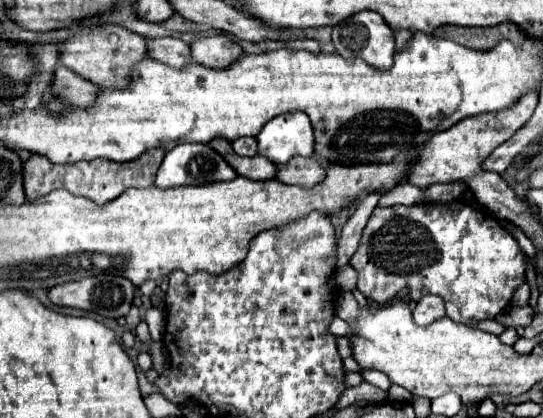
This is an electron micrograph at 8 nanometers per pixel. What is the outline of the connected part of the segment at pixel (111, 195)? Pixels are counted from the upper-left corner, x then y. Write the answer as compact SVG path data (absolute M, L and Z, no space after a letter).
M152 149L152 153L144 153L144 157L138 157L130 163L112 163L104 159L92 159L92 161L78 161L70 165L52 165L46 157L32 155L28 161L24 161L24 189L28 193L28 199L36 199L42 195L48 195L52 189L66 189L72 195L84 195L96 203L106 203L122 195L130 187L150 187L154 185L156 171L160 167L164 153L160 149Z

